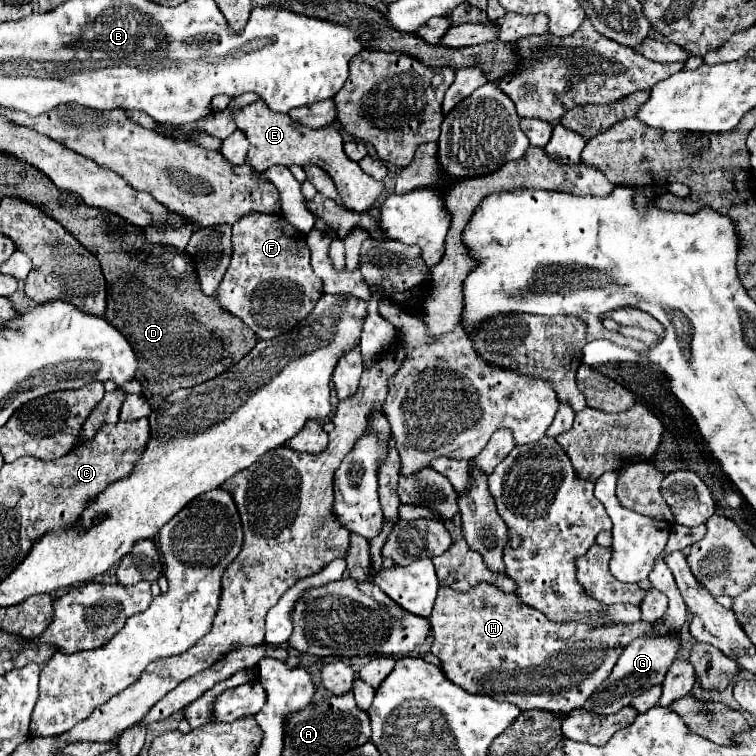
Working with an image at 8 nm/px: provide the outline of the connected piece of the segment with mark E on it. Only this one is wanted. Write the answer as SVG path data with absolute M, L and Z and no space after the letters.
M255 101L247 107L243 107L241 111L235 113L235 123L241 131L245 131L245 135L249 137L251 145L249 145L249 153L247 153L247 161L257 169L257 171L267 171L273 165L317 165L321 169L325 169L331 179L335 181L335 187L343 199L343 205L351 211L367 211L373 207L375 199L379 199L381 191L383 191L383 183L375 181L373 177L365 175L361 171L361 167L347 159L345 151L343 151L343 139L341 133L337 131L337 127L321 127L321 129L309 129L303 127L299 123L295 123L289 115L279 115L269 111L269 107L261 101Z

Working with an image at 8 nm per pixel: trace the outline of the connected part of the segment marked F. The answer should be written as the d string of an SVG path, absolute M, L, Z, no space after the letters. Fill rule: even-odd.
M249 213L233 225L233 257L219 285L217 301L223 309L243 319L245 325L249 325L259 339L271 339L275 335L281 335L287 327L293 327L295 323L305 319L321 295L323 279L319 279L311 271L305 237L301 231L295 231L295 227L291 227L291 223L287 223L283 215Z

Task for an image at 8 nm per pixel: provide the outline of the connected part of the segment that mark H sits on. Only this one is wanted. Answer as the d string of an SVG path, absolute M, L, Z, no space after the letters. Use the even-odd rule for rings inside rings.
M663 557L657 559L653 571L649 573L649 581L653 587L663 591L669 597L669 609L665 617L657 623L621 623L621 625L607 625L607 627L591 627L585 623L551 623L541 611L527 607L515 595L499 591L499 587L489 583L479 583L467 593L453 591L451 587L441 587L435 599L433 613L429 617L433 647L431 653L441 659L441 669L445 675L471 693L487 693L495 701L509 701L519 705L521 711L529 709L545 709L545 711L571 711L579 709L587 697L599 687L599 683L611 673L613 665L617 663L619 655L635 637L655 637L655 635L677 635L687 621L687 607L679 589L675 587L675 579L665 565Z

